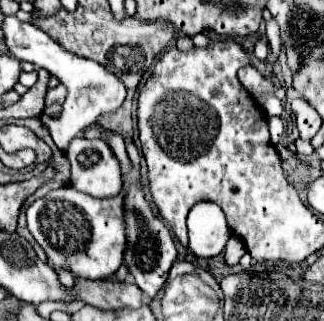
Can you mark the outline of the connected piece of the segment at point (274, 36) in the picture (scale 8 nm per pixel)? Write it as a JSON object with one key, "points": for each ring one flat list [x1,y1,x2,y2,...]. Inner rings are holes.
{"points":[[270,18,270,20,266,22,266,36,268,36,268,40,270,40,270,50,272,50,272,54,278,56,280,50,282,50,282,44,280,44,280,30,278,30,274,18]]}

